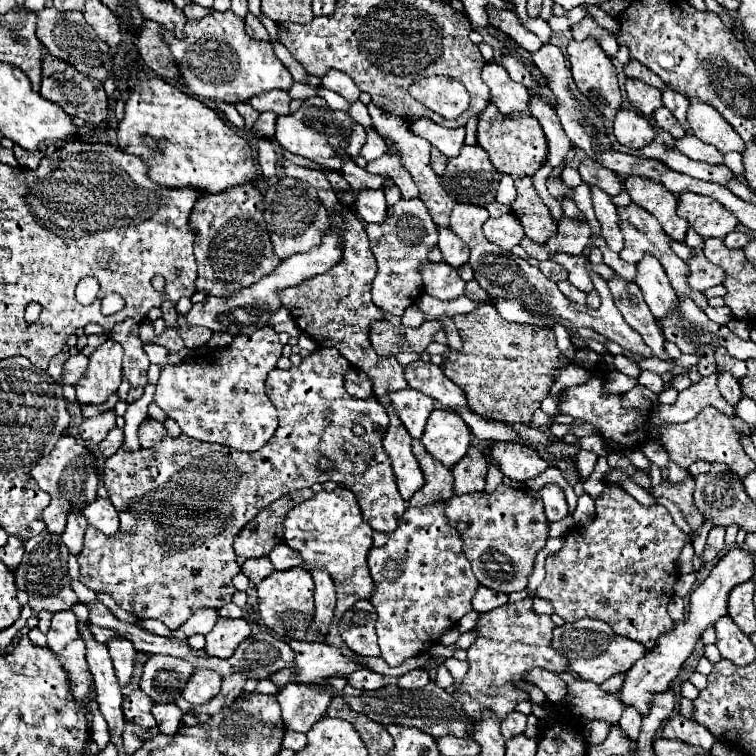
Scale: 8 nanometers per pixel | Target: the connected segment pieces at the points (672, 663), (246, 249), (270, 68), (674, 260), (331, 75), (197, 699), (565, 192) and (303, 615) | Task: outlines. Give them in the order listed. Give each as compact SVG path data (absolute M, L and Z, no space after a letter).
M732 548L730 552L726 552L718 564L714 566L714 570L710 572L710 576L690 594L690 608L688 608L688 618L680 620L674 624L674 628L670 632L660 634L656 646L652 650L648 650L644 654L644 658L640 658L640 662L636 662L628 672L626 672L626 680L622 686L622 702L634 706L640 714L646 714L650 710L650 694L654 692L666 692L670 680L674 680L680 672L680 666L684 664L684 660L692 654L696 642L700 640L702 632L712 626L718 618L728 614L728 594L736 584L742 584L746 580L750 580L754 574L754 560L750 556L748 550L742 548Z
M252 184L240 186L240 190L226 190L224 194L202 194L198 198L190 214L190 226L196 234L194 256L198 262L198 292L230 298L276 270L280 260L272 254L262 214L262 194Z
M232 10L212 12L196 22L186 22L184 38L176 38L164 26L160 26L160 34L176 60L180 80L198 98L236 104L260 92L290 90L292 86L292 76L276 58L272 44L252 40L244 30L244 18L236 16Z
M630 202L628 206L620 206L620 208L618 208L618 220L620 220L620 228L622 228L622 234L624 234L624 240L626 240L626 246L624 246L624 250L620 252L620 258L622 258L624 262L638 264L640 258L644 258L646 254L656 256L656 258L660 260L660 264L664 266L664 270L666 270L666 274L668 274L668 278L670 278L670 284L672 284L672 288L676 290L676 294L678 294L680 298L690 298L700 310L706 310L708 302L706 302L704 294L692 290L692 288L686 284L686 274L688 274L686 262L680 260L680 258L670 250L670 244L668 244L670 238L666 236L666 232L662 230L662 226L656 222L656 218L652 218L652 214L650 214L648 210L644 210L642 206L638 206L636 202Z
M330 70L324 78L320 78L320 84L322 88L328 88L328 90L334 90L338 92L340 96L344 96L348 102L356 102L358 96L360 96L360 90L358 86L352 82L352 78L340 70Z
M194 670L192 678L188 680L188 686L182 690L182 696L190 704L206 704L210 698L214 698L220 692L222 678L216 676L210 670Z
M550 176L548 180L546 180L546 186L548 186L548 192L556 198L556 200L564 200L564 198L568 198L568 200L574 200L574 188L572 186L568 186L564 180L562 180L562 176Z
M302 566L272 572L268 578L264 578L258 584L258 612L262 622L272 628L278 636L306 640L306 630L314 622L314 582L312 574L304 570Z

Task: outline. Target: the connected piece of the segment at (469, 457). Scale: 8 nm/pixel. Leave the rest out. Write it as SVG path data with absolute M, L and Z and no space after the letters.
M472 446L468 454L452 468L452 474L454 474L454 494L482 492L488 474L486 456Z

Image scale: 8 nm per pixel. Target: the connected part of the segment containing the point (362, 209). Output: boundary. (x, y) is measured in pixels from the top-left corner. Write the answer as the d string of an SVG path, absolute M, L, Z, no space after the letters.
M362 188L356 192L356 212L358 216L364 220L364 222L384 222L386 218L386 210L388 210L388 204L386 204L386 196L384 196L384 190L378 188L378 190L370 190L370 188Z

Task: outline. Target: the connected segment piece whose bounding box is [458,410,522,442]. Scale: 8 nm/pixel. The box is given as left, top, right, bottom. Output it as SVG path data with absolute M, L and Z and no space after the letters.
M460 410L458 412L462 416L462 420L470 426L472 434L478 436L480 440L512 440L512 442L522 442L520 438L516 438L516 434L512 434L512 430L508 430L508 426L504 426L504 422L488 422L484 418L480 418L478 414L470 412L470 410Z

